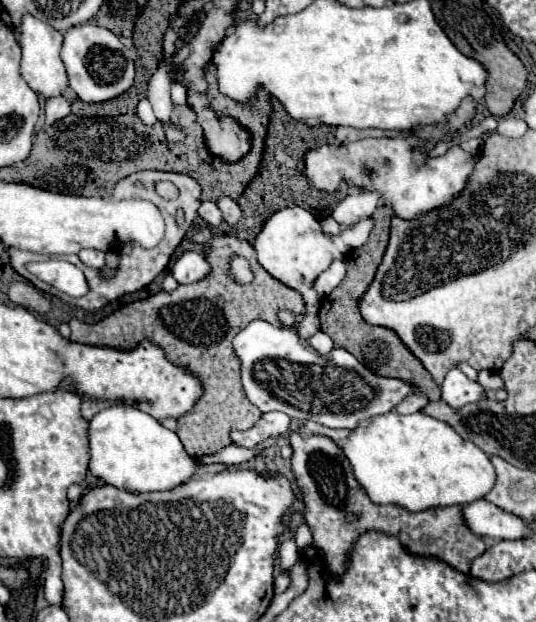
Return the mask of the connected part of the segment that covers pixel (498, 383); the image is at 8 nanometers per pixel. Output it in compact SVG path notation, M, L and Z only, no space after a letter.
M483 370L478 373L478 382L485 389L488 398L496 399L495 394L501 389L505 389L504 383L498 373Z

